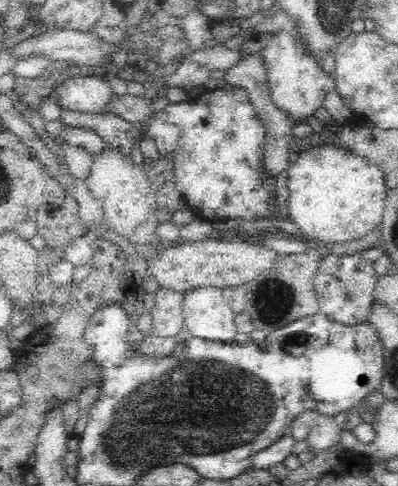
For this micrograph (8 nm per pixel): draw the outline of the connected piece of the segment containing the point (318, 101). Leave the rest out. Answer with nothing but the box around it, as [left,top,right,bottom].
[261,24,336,123]

